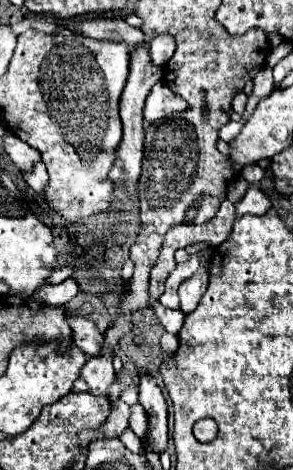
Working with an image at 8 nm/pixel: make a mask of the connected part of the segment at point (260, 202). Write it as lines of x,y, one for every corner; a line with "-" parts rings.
250,185
242,201
236,203
236,217
242,215
262,215
270,209
270,199
266,193
260,191
258,185

